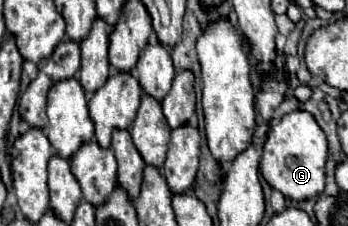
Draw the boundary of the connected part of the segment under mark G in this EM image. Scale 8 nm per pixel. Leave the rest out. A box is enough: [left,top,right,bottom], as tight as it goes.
[261,111,327,201]

